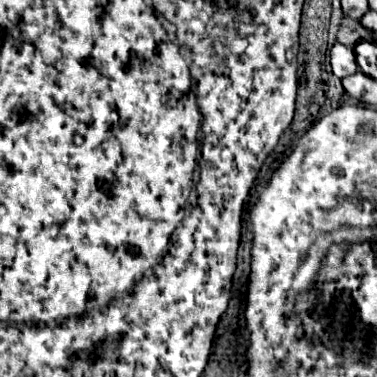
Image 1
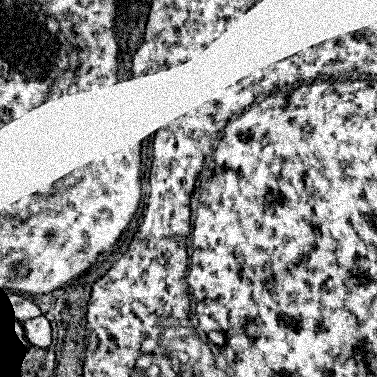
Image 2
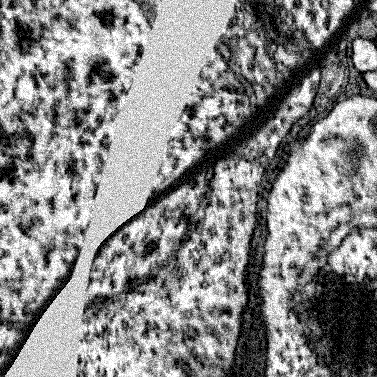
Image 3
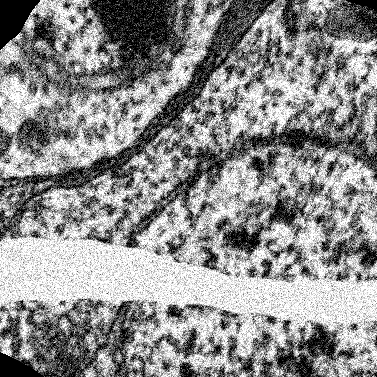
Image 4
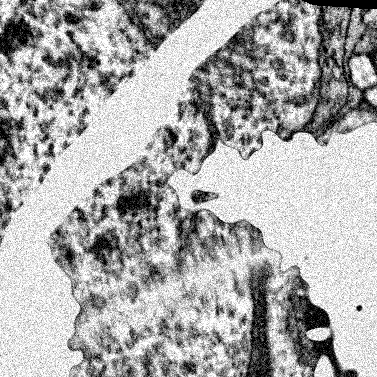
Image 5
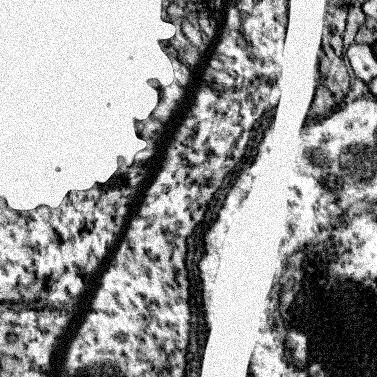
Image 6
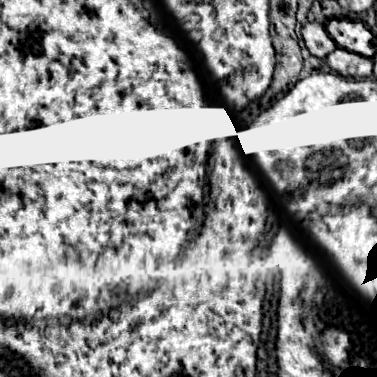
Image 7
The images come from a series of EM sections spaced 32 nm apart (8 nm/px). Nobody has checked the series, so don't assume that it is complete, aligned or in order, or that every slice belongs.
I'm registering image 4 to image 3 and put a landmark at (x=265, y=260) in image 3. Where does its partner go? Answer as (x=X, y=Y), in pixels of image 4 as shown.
(x=168, y=95)

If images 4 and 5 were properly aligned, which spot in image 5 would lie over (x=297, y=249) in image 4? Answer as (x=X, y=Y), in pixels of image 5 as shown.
(x=76, y=218)

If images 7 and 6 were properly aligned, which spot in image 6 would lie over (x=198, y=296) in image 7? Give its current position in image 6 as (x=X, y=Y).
(x=119, y=281)

